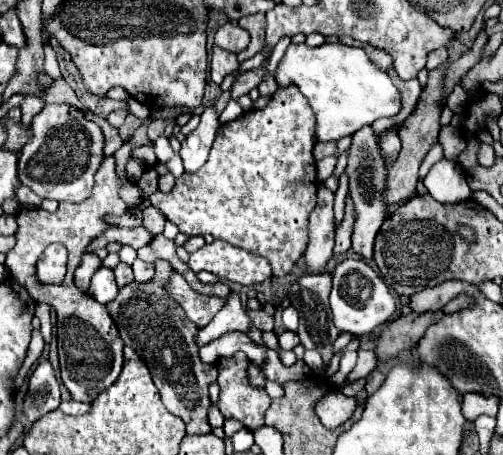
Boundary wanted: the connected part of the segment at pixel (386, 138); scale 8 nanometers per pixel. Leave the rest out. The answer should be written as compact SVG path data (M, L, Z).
M388 128L388 130L380 132L378 140L380 140L382 156L386 158L386 162L388 162L388 164L396 162L396 156L400 154L400 148L402 148L402 146L400 146L400 136L398 136L398 132L392 132L392 128Z

